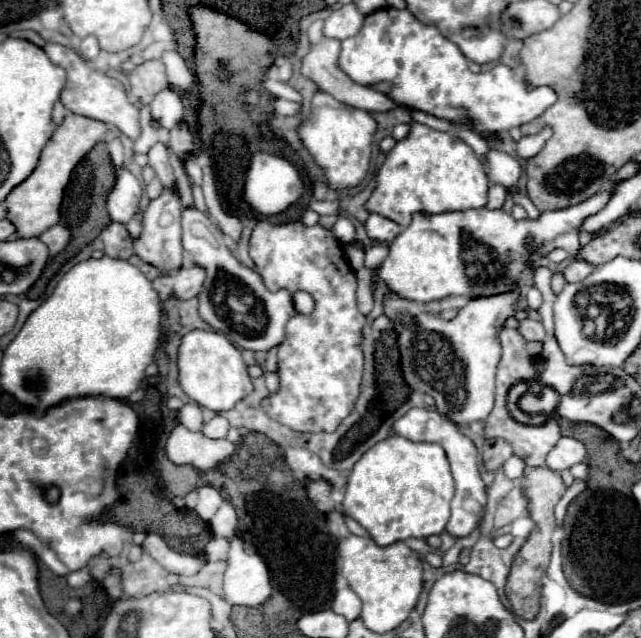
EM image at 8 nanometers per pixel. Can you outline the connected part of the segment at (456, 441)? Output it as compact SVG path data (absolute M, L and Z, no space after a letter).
M410 409L406 415L402 415L394 423L394 431L410 441L438 443L444 447L448 461L450 461L454 481L456 481L456 493L452 499L452 515L446 525L446 533L450 533L452 537L468 537L474 529L478 529L482 525L484 509L488 503L488 489L480 477L478 453L476 453L476 445L472 443L472 439L466 437L464 433L460 433L452 421L448 421L434 409Z

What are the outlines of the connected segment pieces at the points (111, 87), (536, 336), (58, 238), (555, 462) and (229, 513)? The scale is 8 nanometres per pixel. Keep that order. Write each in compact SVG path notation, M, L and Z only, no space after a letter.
M50 43L50 45L44 45L44 51L52 59L52 63L64 67L66 73L68 73L68 83L66 83L62 95L60 95L60 101L64 103L64 107L68 111L104 121L108 125L114 125L116 129L120 129L132 141L136 141L140 137L140 109L134 103L130 103L130 99L124 91L124 85L118 79L96 71L76 51L68 49L64 45Z
M526 319L522 323L522 335L528 339L528 341L542 341L546 331L542 327L540 321L532 321L532 319Z
M62 223L50 227L48 231L44 231L44 233L40 235L40 239L48 245L48 249L50 249L52 255L60 253L60 251L68 245L70 237L72 237L72 235L70 235L70 229L68 229L66 225L62 225Z
M562 437L556 443L556 447L548 453L546 465L554 471L562 471L562 469L570 469L572 465L584 461L584 457L586 457L586 447L582 441L574 437Z
M224 501L220 505L220 509L216 511L216 515L210 521L214 535L220 537L234 537L236 535L236 527L238 527L238 515L236 509L230 501Z

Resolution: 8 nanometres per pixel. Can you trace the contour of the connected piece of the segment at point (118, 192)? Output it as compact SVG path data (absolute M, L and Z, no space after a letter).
M118 169L116 185L106 199L110 219L116 223L128 223L140 211L142 193L140 181L128 169Z

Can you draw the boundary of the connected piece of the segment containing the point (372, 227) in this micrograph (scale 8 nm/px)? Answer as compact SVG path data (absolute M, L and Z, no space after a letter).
M370 213L370 217L366 219L366 231L368 231L370 239L390 243L390 241L394 241L394 237L398 237L402 227L388 217L382 217L378 213Z

